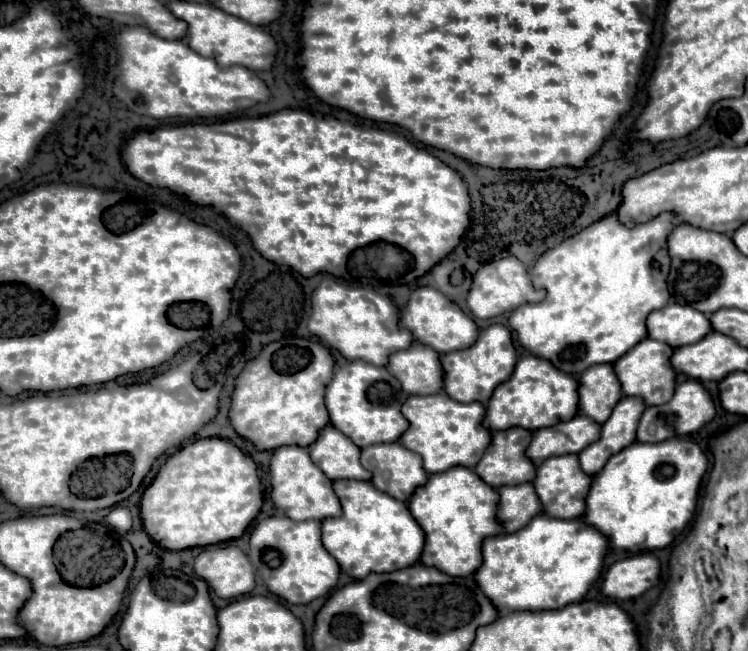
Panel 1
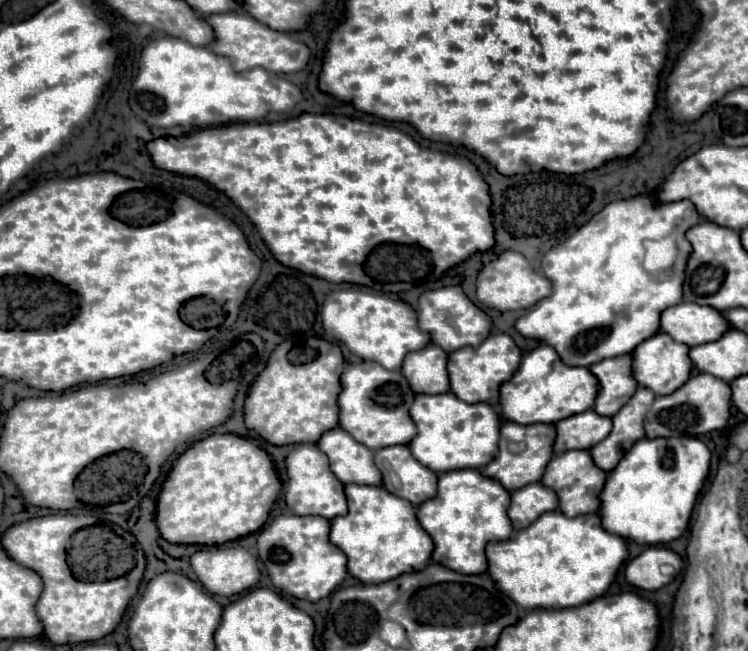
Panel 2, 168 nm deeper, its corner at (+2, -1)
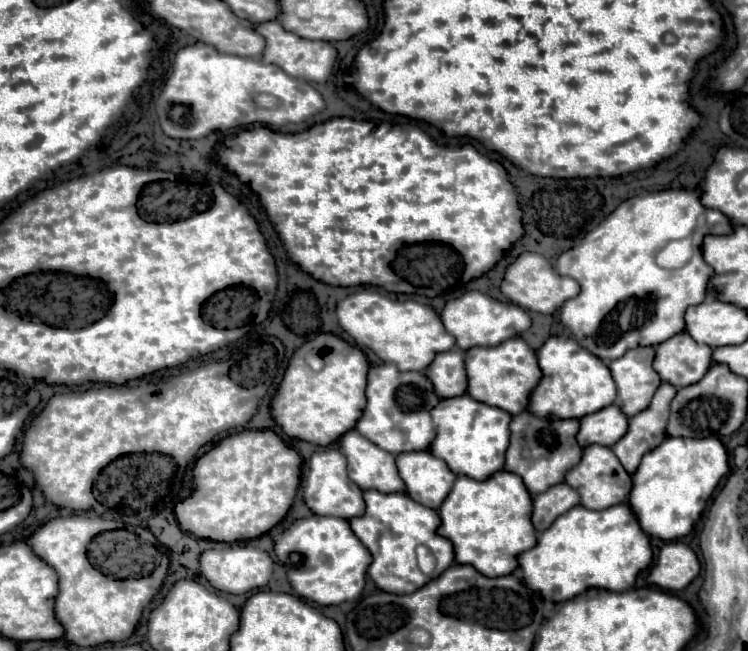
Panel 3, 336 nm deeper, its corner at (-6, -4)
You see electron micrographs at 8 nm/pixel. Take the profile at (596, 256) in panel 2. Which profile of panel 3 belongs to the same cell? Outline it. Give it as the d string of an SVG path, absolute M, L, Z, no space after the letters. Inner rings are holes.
M666 189L666 191L650 193L650 195L644 195L644 197L632 197L632 199L624 201L622 205L618 205L618 209L616 209L614 213L610 213L610 217L606 217L606 221L602 221L596 229L592 229L576 247L564 251L564 253L558 257L558 261L556 261L556 271L558 271L560 275L568 275L568 277L572 277L572 279L576 279L576 281L580 283L580 293L578 293L574 299L568 299L568 301L560 307L560 323L568 329L570 337L574 337L574 339L578 341L578 345L582 345L586 351L590 351L592 355L596 355L596 357L602 359L602 361L618 359L618 357L622 357L622 353L626 353L626 351L630 351L630 349L648 347L648 345L658 345L658 343L662 343L662 341L666 341L666 339L678 335L678 333L684 329L684 311L686 311L690 305L698 305L698 303L704 301L704 297L706 297L706 283L708 283L708 279L710 279L710 275L712 275L712 269L708 269L708 265L706 265L706 261L702 259L702 253L700 253L700 237L704 237L704 235L708 235L708 233L712 233L712 235L724 235L724 233L730 233L730 229L732 229L730 221L728 221L724 215L720 215L720 211L716 211L716 209L706 209L706 207L700 203L698 191ZM702 215L704 215L704 223L706 223L704 227L698 223ZM694 231L698 233L698 237L696 237L696 253L694 253L694 257L690 259L690 263L684 265L682 269L660 269L660 267L656 265L656 261L654 261L654 255L656 255L668 241L692 237Z

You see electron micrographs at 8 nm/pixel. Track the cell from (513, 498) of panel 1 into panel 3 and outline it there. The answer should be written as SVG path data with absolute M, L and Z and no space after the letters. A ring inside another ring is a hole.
M558 483L554 487L550 487L548 491L540 493L534 497L534 507L532 507L532 525L536 527L538 533L542 533L544 529L550 527L550 523L566 513L568 509L576 507L580 503L578 493L568 487L566 483Z

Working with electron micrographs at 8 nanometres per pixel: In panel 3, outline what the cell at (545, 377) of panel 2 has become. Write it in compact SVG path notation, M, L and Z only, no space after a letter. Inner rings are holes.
M550 337L538 349L538 365L542 369L542 379L530 393L528 403L530 413L538 413L538 417L582 419L616 401L614 379L606 363L582 349L572 337Z

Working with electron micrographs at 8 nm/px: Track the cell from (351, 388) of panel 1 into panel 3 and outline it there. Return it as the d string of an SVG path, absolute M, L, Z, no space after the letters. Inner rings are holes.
M384 363L370 367L366 385L366 407L356 423L356 431L376 443L380 449L398 455L402 451L424 451L434 439L430 409L440 401L426 375L408 371L400 373L396 365Z

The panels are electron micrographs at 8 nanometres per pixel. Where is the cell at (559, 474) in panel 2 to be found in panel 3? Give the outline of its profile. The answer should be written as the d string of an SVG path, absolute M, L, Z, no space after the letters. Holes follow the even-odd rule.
M590 445L582 451L582 459L578 465L574 465L564 481L578 491L580 495L580 505L584 505L586 509L608 509L610 505L622 503L628 493L630 493L630 475L624 473L624 467L620 465L620 461L614 457L610 447L602 447L602 445Z

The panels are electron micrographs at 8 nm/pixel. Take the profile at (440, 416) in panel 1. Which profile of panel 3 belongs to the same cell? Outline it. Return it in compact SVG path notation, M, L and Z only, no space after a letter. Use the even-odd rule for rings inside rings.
M464 393L460 397L442 399L430 411L430 415L436 425L436 439L430 445L430 453L446 461L452 473L472 479L488 479L492 473L504 467L504 453L510 439L510 413L486 403L478 403Z

